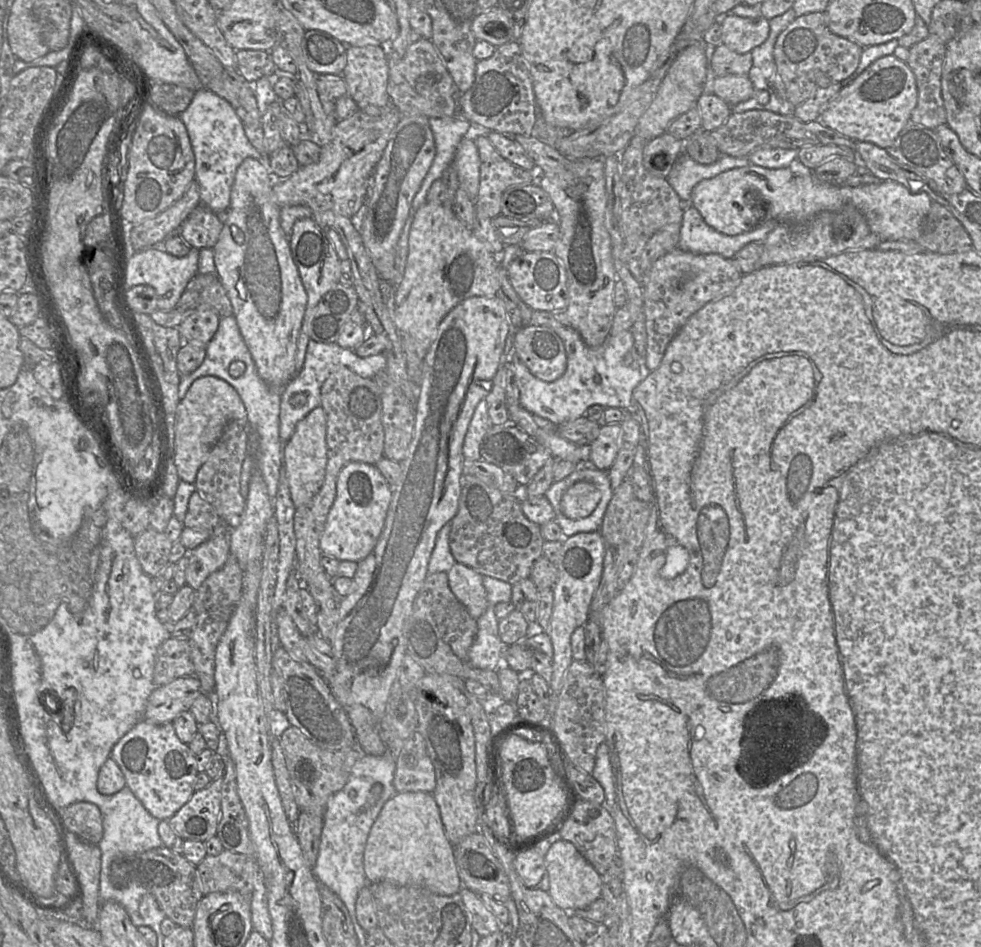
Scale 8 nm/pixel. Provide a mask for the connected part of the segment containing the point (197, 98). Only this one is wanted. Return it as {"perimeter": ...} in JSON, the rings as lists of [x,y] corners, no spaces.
{"perimeter":[[[205,88],[194,92],[189,106],[178,117],[187,129],[194,153],[194,179],[199,185],[200,203],[217,215],[224,215],[230,204],[237,168],[246,158],[262,160],[262,154],[248,140],[243,123],[231,104]]]}

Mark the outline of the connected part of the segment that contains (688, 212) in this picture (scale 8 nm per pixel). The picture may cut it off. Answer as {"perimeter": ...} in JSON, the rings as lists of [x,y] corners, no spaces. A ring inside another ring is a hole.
{"perimeter":[[[687,204],[680,225],[678,247],[694,254],[718,254],[732,259],[746,244],[762,243],[777,224],[777,221],[770,220],[749,232],[726,235],[710,227],[698,210]]]}

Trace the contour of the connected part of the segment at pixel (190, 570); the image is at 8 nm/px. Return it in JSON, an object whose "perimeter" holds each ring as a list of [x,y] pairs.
{"perimeter":[[[221,521],[207,542],[189,550],[185,568],[186,585],[197,590],[211,574],[225,564],[230,556],[232,529],[234,528],[227,527]]]}

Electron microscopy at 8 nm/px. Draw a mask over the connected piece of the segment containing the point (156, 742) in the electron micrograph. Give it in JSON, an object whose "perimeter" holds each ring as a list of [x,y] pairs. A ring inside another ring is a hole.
{"perimeter":[[[139,720],[113,747],[113,759],[126,780],[126,786],[148,812],[159,820],[169,820],[194,794],[198,772],[196,754],[180,741],[172,723]]]}

